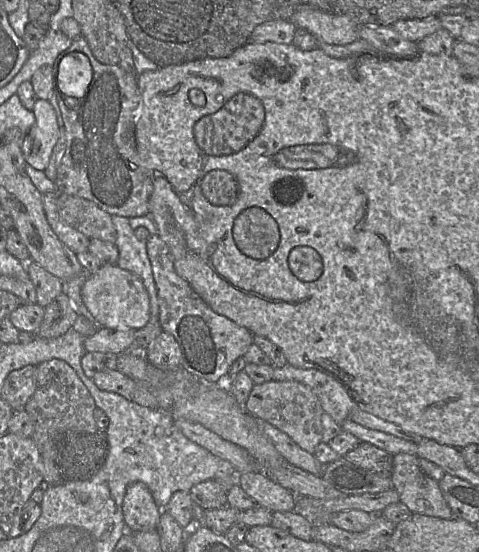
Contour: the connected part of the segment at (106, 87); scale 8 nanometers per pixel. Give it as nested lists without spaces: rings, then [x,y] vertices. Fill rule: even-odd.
[[[82,35],[74,39],[71,46],[58,55],[52,65],[52,74],[66,130],[66,148],[58,166],[55,180],[58,192],[90,200],[110,215],[128,218],[148,215],[153,186],[136,150],[136,120],[141,108],[141,94],[137,75],[126,72],[118,64],[107,65],[99,62]],[[72,52],[85,54],[93,70],[92,81],[84,96],[80,98],[68,96],[57,87],[60,62]]]

